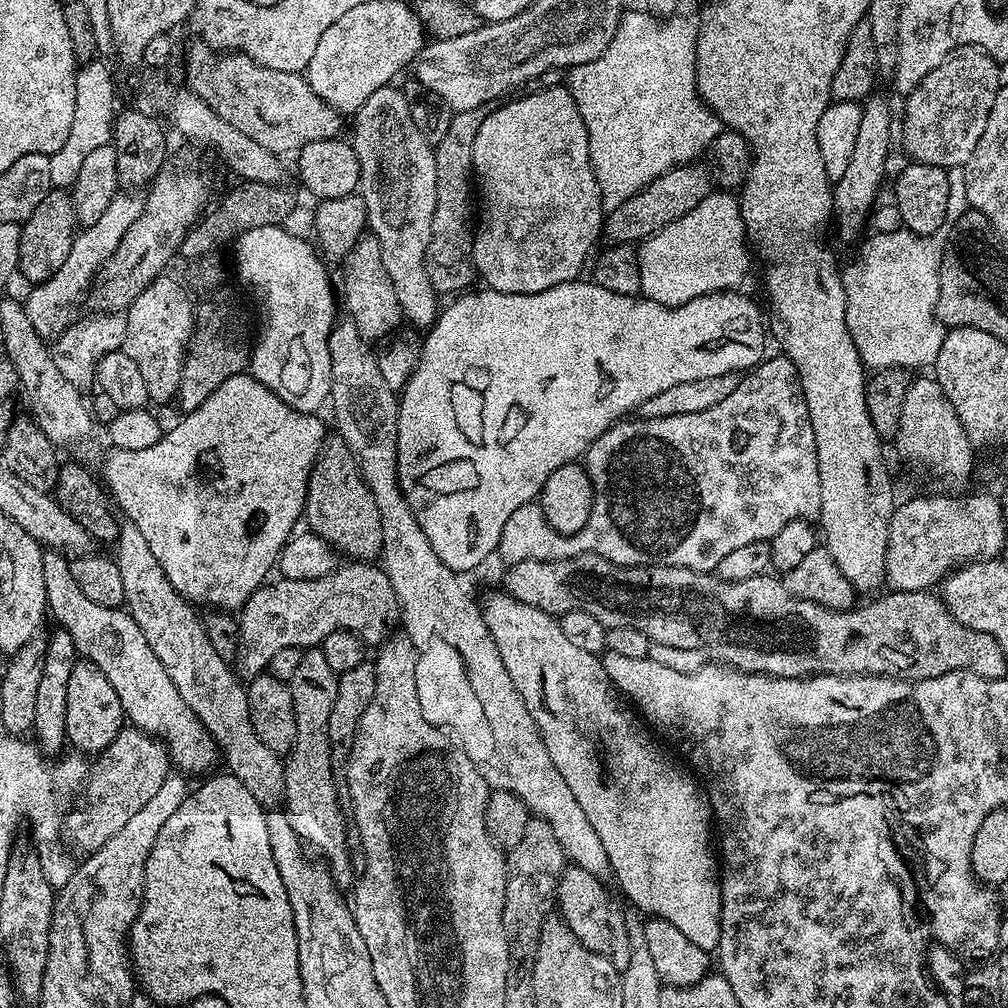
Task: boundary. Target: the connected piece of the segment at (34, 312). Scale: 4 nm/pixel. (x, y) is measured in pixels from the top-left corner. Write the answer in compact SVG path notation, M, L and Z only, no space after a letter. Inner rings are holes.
M117 194L110 202L110 206L106 206L102 218L98 218L98 222L94 222L94 226L77 231L74 246L70 246L70 254L66 254L66 262L62 262L62 266L47 282L35 285L31 289L32 293L29 294L28 300L23 301L23 308L41 340L55 341L57 336L61 336L68 329L69 323L73 319L72 307L83 302L84 291L91 286L96 271L108 259L107 264L117 255L117 248L123 234L133 225L134 220L140 214L141 201L139 199L136 201L132 196L135 195Z

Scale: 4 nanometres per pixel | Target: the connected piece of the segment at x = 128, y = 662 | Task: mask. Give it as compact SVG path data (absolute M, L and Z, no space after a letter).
M44 551L42 570L49 615L54 615L60 622L59 627L68 631L74 639L77 653L83 659L94 662L109 679L122 703L125 719L133 727L162 741L173 767L185 775L200 774L215 760L217 763L220 755L212 736L178 694L166 668L132 616L121 607L102 606L82 594L82 588L70 572L69 559L63 553Z

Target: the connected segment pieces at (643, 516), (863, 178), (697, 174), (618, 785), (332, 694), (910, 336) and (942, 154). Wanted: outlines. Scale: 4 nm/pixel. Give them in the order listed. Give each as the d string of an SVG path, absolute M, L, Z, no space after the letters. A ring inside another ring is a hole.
M783 354L769 355L760 361L755 368L747 374L739 377L737 386L733 392L726 394L718 406L710 406L710 410L702 410L698 414L674 414L666 418L625 418L616 424L606 434L602 434L589 446L587 455L604 456L604 473L598 476L598 491L596 500L592 503L590 518L582 530L578 530L572 536L563 536L546 522L539 503L533 502L526 506L518 506L514 514L506 520L506 526L502 529L502 538L498 549L498 556L505 560L505 565L511 566L527 560L565 560L571 556L581 556L587 552L595 552L597 556L606 558L615 564L625 564L635 568L649 564L665 564L671 568L689 568L695 572L711 573L737 546L747 546L755 540L771 541L782 526L791 520L812 520L819 517L822 506L822 486L818 482L818 450L814 446L814 426L810 426L810 414L806 410L806 398L802 394L800 375Z
M873 94L863 101L862 122L858 125L858 139L850 158L848 169L842 178L834 182L832 207L834 224L840 227L840 236L852 240L869 223L873 208L878 203L876 195L884 184L884 163L888 160L888 151L892 148L892 108L879 94Z
M700 162L681 164L669 172L664 172L641 192L634 194L634 198L622 202L622 206L607 213L603 235L609 236L612 244L632 244L649 240L658 230L662 230L662 226L670 226L670 222L694 210L694 206L698 206L702 198L710 195L714 190L714 176L709 169L708 172Z
M499 591L490 593L485 600L482 600L484 621L494 638L494 646L498 646L498 654L502 654L502 662L506 665L506 674L510 674L518 694L522 694L522 698L526 702L526 710L530 710L530 718L534 718L534 722L546 742L546 750L550 750L550 758L554 758L554 766L558 766L558 774L562 774L562 778L566 778L566 786L570 786L574 798L578 798L578 806L582 806L582 811L586 813L590 826L594 826L594 831L597 832L598 838L602 842L602 850L606 850L606 858L610 858L614 881L616 880L617 886L624 891L624 896L628 899L627 903L649 917L670 922L677 930L682 930L682 934L686 934L686 938L690 938L690 942L694 942L694 946L702 946L702 950L706 950L709 954L715 953L720 947L720 935L722 934L722 926L720 925L722 894L720 893L720 877L718 875L718 856L713 845L712 848L708 845L708 839L711 836L713 839L714 836L714 817L707 795L702 791L697 777L691 771L688 771L689 773L683 772L652 741L653 733L645 727L641 717L630 707L629 701L622 698L617 692L612 680L606 674L603 659L597 653L587 652L581 650L579 646L574 646L574 642L570 642L570 638L566 638L566 634L562 634L562 626L557 617L543 612L541 608L536 608L533 604L527 604L508 595L507 591Z
M305 654L298 665L298 671L290 682L292 697L294 698L294 718L298 722L298 734L296 744L286 757L284 764L284 796L288 805L286 810L292 817L292 825L301 841L309 849L317 852L315 855L326 865L337 885L351 885L354 880L352 871L352 852L348 848L348 832L350 836L350 824L346 819L346 812L340 809L341 789L334 782L334 770L332 769L332 751L330 750L330 710L334 706L334 698L338 698L338 674L326 666L326 658L319 654Z
M903 226L897 232L877 232L869 237L860 248L860 257L842 272L848 299L848 332L854 338L854 346L858 350L861 362L868 370L913 370L912 368L920 368L923 364L935 365L938 350L942 350L946 331L936 316L944 244L935 244L937 241L931 236L916 236Z
M958 48L946 62L942 62L942 66L938 66L938 70L930 70L919 86L907 93L905 100L908 101L904 104L904 148L912 155L909 157L913 161L949 170L960 170L967 165L978 146L978 138L982 138L982 130L986 130L986 118L990 118L990 109L1002 83L999 67L1001 65L982 48Z

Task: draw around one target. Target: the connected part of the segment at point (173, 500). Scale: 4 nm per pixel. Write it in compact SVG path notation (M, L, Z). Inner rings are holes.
M250 374L226 378L226 382L222 382L222 386L218 386L218 390L214 390L214 394L210 394L210 398L206 398L206 402L202 402L202 406L198 406L198 410L181 415L179 418L181 420L173 428L169 427L162 439L154 442L154 446L146 446L146 450L112 448L109 456L104 460L102 480L115 507L121 513L124 511L123 515L126 519L134 522L134 526L138 526L138 530L142 530L142 538L146 538L154 558L158 558L158 566L162 566L162 570L177 596L196 606L210 604L208 606L213 609L239 610L269 579L268 571L271 568L273 571L277 567L280 551L284 549L287 540L292 539L297 531L296 523L301 523L308 493L308 479L312 473L312 467L320 457L320 449L326 443L324 424L319 420L321 418L319 415L311 412L295 412L285 400L278 398L278 394L274 394L266 386L262 386L262 382L258 382Z

